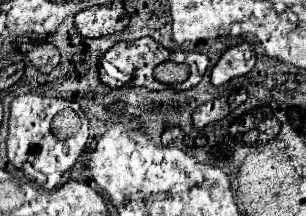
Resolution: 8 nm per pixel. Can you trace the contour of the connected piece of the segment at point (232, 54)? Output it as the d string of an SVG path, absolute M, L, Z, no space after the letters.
M242 42L238 46L232 46L220 56L218 64L212 68L210 72L212 84L222 86L236 76L244 76L254 68L254 64L256 64L256 54L252 44Z

